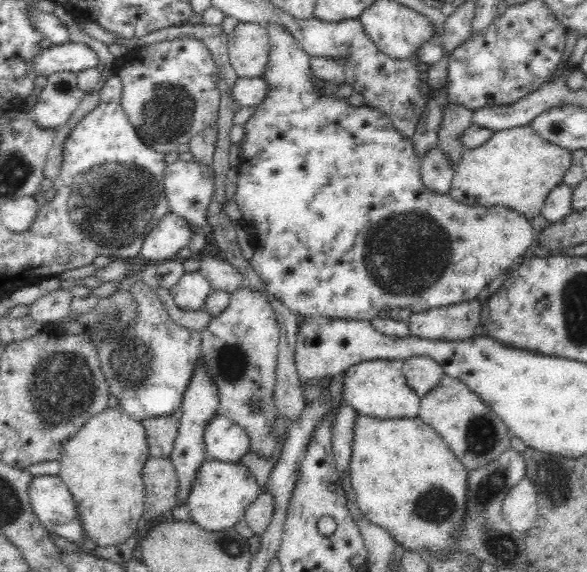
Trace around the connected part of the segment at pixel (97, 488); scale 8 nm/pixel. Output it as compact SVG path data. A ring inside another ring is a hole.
M116 407L88 419L63 446L59 476L73 497L81 534L90 547L116 547L130 539L142 522L145 485L141 471L149 457L145 439L141 422Z

